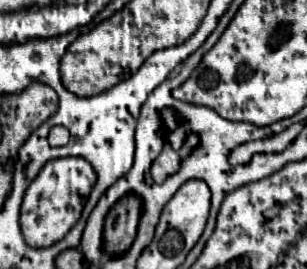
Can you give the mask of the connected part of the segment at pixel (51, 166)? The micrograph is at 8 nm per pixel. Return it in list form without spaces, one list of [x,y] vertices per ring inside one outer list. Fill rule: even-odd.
[[[64,157],[48,161],[30,183],[20,209],[20,227],[30,247],[50,247],[60,241],[80,219],[82,207],[92,191],[96,173],[82,157]]]

